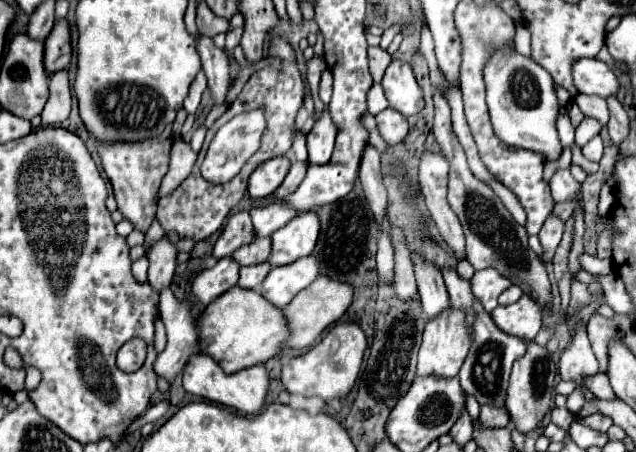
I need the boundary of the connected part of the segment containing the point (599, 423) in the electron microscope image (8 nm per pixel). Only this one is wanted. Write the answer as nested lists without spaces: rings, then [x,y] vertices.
[[[594,413],[594,415],[590,415],[590,417],[586,417],[586,419],[580,419],[584,425],[588,425],[588,427],[592,427],[592,429],[596,429],[596,431],[606,431],[610,425],[612,425],[612,419],[610,417],[606,417],[606,415],[602,415],[602,413]]]

